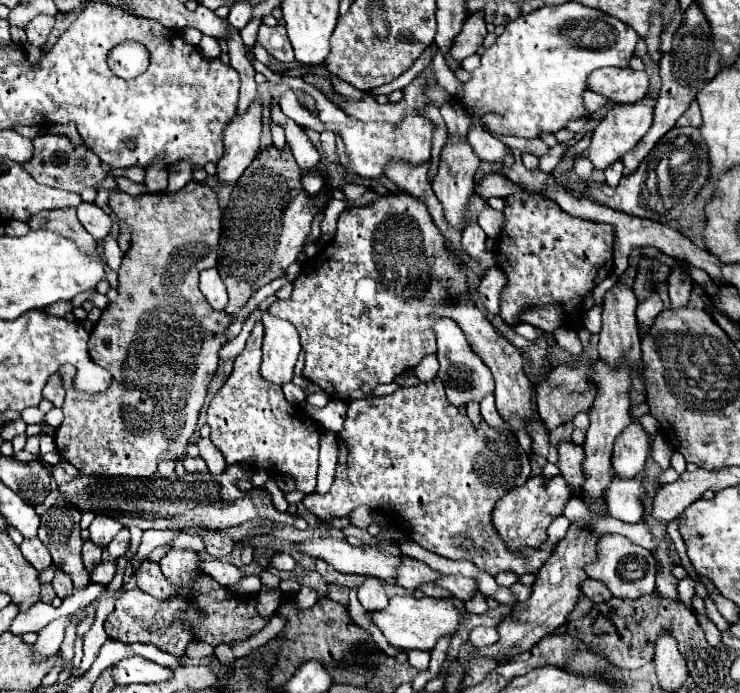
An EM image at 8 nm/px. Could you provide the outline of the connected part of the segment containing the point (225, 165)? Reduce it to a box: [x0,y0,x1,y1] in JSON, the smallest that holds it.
[217,98,263,182]

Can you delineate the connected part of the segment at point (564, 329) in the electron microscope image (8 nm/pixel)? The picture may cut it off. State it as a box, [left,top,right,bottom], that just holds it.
[553,326,582,356]

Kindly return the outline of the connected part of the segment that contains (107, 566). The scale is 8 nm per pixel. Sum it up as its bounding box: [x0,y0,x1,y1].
[91,560,117,586]

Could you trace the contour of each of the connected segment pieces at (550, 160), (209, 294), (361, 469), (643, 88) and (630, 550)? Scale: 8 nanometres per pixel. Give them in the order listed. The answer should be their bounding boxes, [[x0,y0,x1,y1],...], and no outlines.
[[538,144,566,173],[199,268,227,310],[303,378,569,574],[589,68,649,104],[585,534,657,598]]

